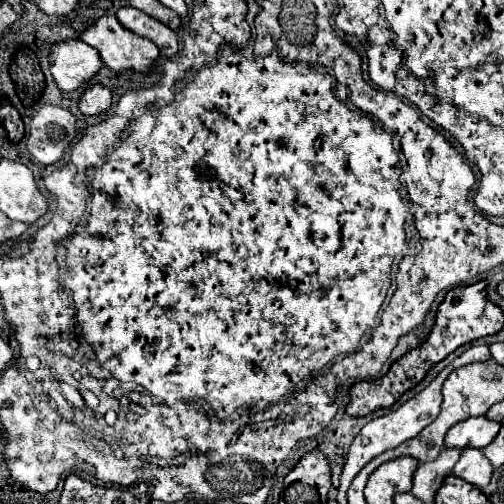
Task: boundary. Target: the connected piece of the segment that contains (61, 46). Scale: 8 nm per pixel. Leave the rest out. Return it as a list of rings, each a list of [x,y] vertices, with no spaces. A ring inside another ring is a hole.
[[[78,39],[54,43],[48,53],[50,73],[62,91],[74,91],[100,71],[100,57],[94,47]]]

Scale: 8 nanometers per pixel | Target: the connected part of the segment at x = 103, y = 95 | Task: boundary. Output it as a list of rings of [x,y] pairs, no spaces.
[[[96,83],[96,85],[86,87],[86,91],[80,97],[78,109],[82,115],[98,115],[98,113],[106,111],[110,107],[110,103],[112,103],[110,89]]]

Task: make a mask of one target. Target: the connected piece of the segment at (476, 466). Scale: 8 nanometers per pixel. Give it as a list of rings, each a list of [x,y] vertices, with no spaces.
[[[468,447],[468,451],[462,451],[460,461],[454,467],[454,475],[476,485],[478,489],[484,489],[490,483],[492,477],[492,465],[484,457],[482,451],[476,451]]]

